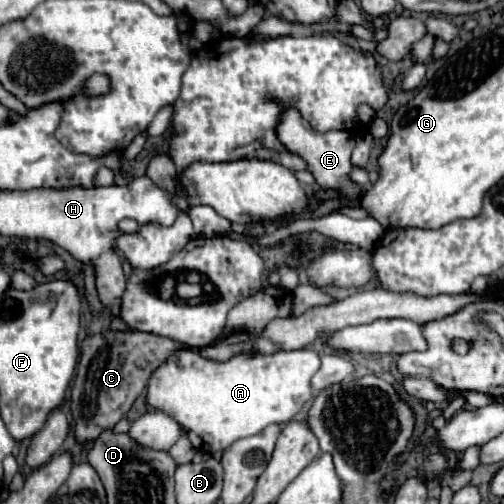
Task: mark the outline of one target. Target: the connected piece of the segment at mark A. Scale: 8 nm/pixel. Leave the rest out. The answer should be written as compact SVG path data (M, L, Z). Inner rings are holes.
M182 347L152 373L146 403L172 415L196 451L214 455L230 447L236 439L260 433L270 423L282 425L292 421L314 397L310 381L318 367L320 357L310 349L276 351L272 355L252 351L220 363Z

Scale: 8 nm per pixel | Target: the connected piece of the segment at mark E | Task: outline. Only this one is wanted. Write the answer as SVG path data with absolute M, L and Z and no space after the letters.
M288 107L288 111L284 111L284 115L280 115L280 123L276 127L276 133L278 133L280 143L284 143L284 147L290 153L302 157L308 163L308 171L314 175L314 179L320 187L338 189L346 197L358 195L356 183L352 183L348 179L348 173L352 169L350 153L352 153L352 147L356 145L354 133L350 133L350 131L326 131L324 135L320 135L320 131L312 131L312 125L300 115L300 111L296 111L296 107Z

